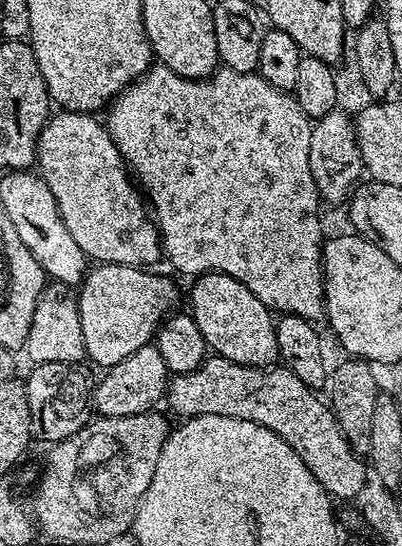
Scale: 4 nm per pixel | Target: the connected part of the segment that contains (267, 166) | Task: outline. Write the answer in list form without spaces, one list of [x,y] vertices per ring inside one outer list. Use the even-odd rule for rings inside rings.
[[[154,64],[141,78],[131,82],[113,102],[109,103],[105,114],[106,130],[112,136],[131,175],[136,179],[141,193],[148,199],[167,263],[170,261],[180,273],[190,274],[189,276],[216,273],[232,276],[232,280],[240,280],[240,284],[244,284],[248,292],[256,296],[256,300],[260,300],[271,312],[277,312],[279,315],[295,314],[313,323],[317,323],[325,315],[326,281],[322,278],[324,233],[322,234],[322,222],[318,219],[320,199],[316,180],[312,180],[312,168],[308,168],[312,120],[300,108],[293,93],[272,88],[272,84],[268,84],[268,80],[261,78],[257,72],[241,74],[219,68],[208,78],[185,78],[172,72],[167,66]]]

